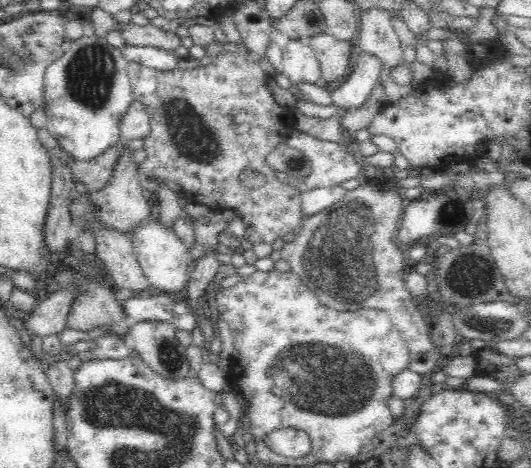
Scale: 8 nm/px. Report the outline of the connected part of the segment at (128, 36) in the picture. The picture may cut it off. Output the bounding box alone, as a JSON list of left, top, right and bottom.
[122,22,182,51]

